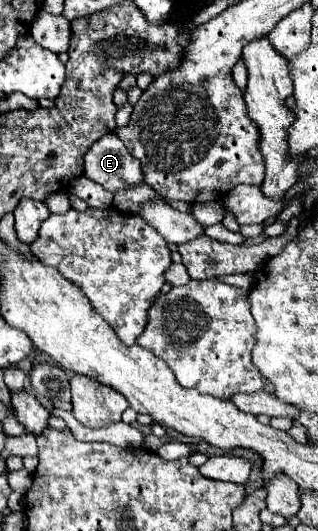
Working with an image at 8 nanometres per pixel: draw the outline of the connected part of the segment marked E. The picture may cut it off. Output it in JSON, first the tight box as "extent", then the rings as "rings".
{"extent":[84,132,144,194],"rings":[[[114,132],[100,138],[84,154],[84,176],[102,184],[112,194],[144,184],[140,160],[128,152]]]}

